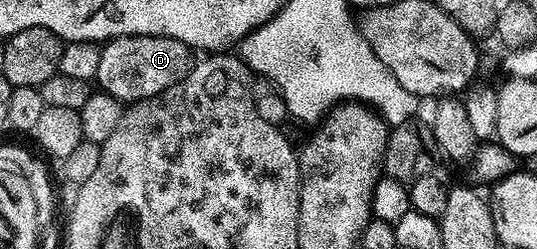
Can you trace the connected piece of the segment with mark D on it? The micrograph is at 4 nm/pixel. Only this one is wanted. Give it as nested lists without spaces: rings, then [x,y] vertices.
[[[117,36],[101,47],[99,63],[94,83],[102,91],[130,106],[145,98],[153,98],[169,86],[177,86],[191,73],[193,67],[193,50],[177,38],[164,36]]]

